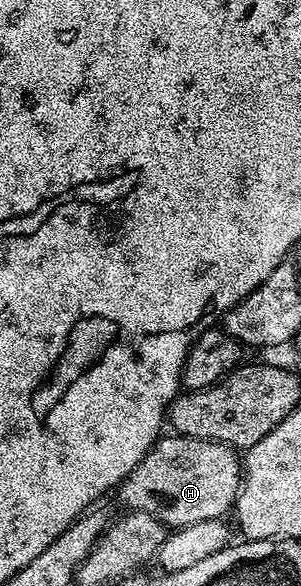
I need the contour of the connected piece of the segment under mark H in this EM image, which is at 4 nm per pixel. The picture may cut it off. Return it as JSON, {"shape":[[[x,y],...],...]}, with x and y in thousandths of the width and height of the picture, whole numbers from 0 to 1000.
{"shape":[[[558,739],[508,756],[485,780],[472,780],[472,787],[458,787],[458,794],[412,816],[392,833],[392,843],[425,872],[498,875],[498,882],[542,892],[548,901],[595,903],[645,896],[658,889],[731,886],[754,872],[761,877],[774,870],[801,829],[804,783],[787,765],[757,763],[748,756],[714,756],[708,749],[648,749],[628,742]]]}

